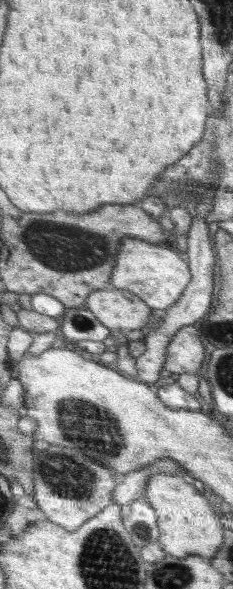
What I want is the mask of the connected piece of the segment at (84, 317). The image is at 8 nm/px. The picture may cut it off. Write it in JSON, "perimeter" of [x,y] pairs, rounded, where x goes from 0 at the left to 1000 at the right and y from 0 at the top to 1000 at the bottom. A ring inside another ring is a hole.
{"perimeter":[[[365,520],[288,521],[288,530],[262,538],[262,545],[258,565],[266,572],[292,576],[296,586],[365,577],[442,579],[476,562]]]}

